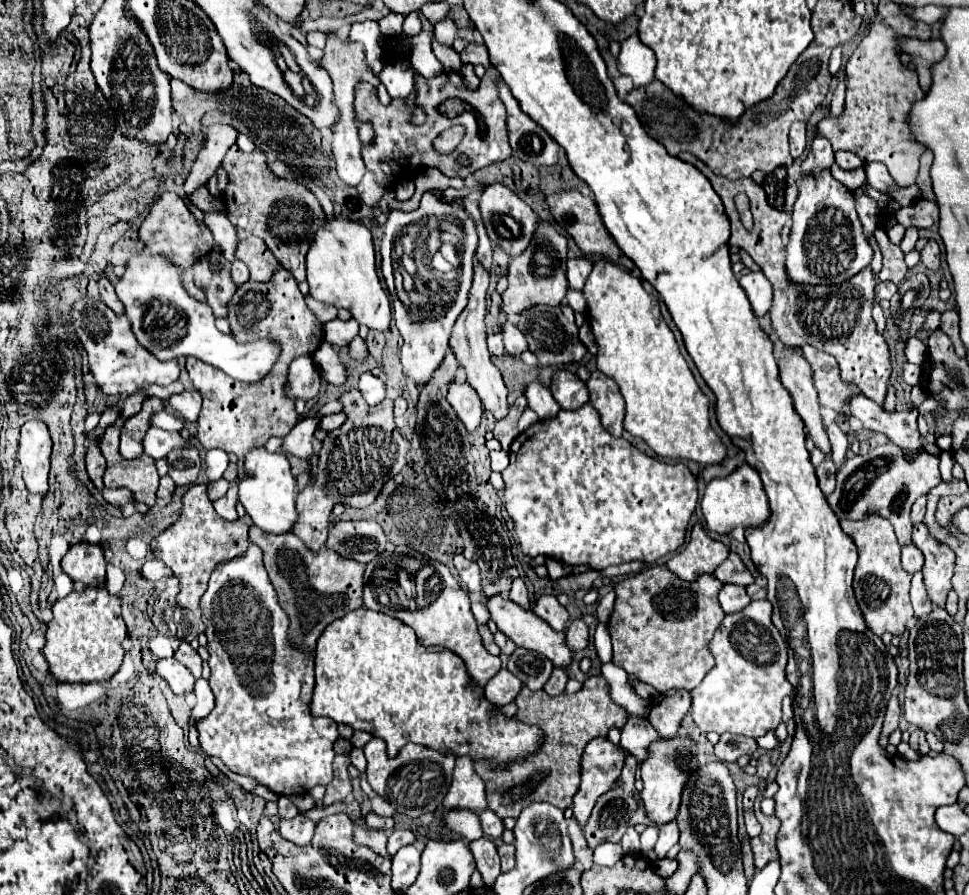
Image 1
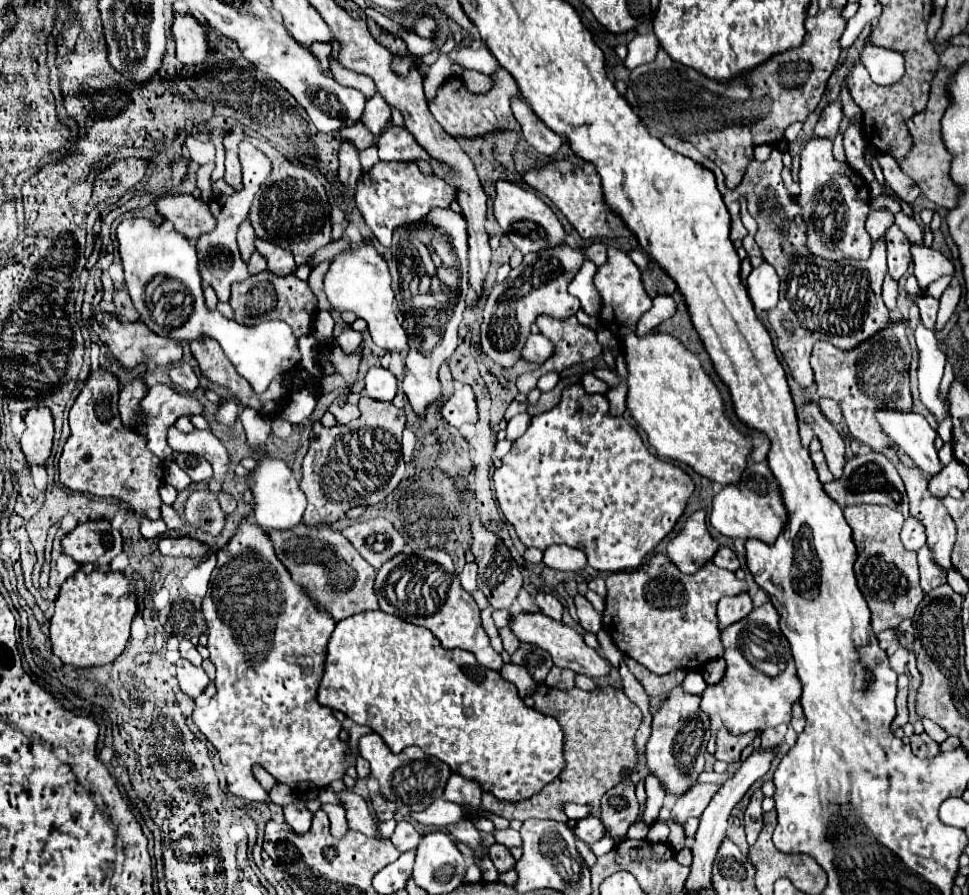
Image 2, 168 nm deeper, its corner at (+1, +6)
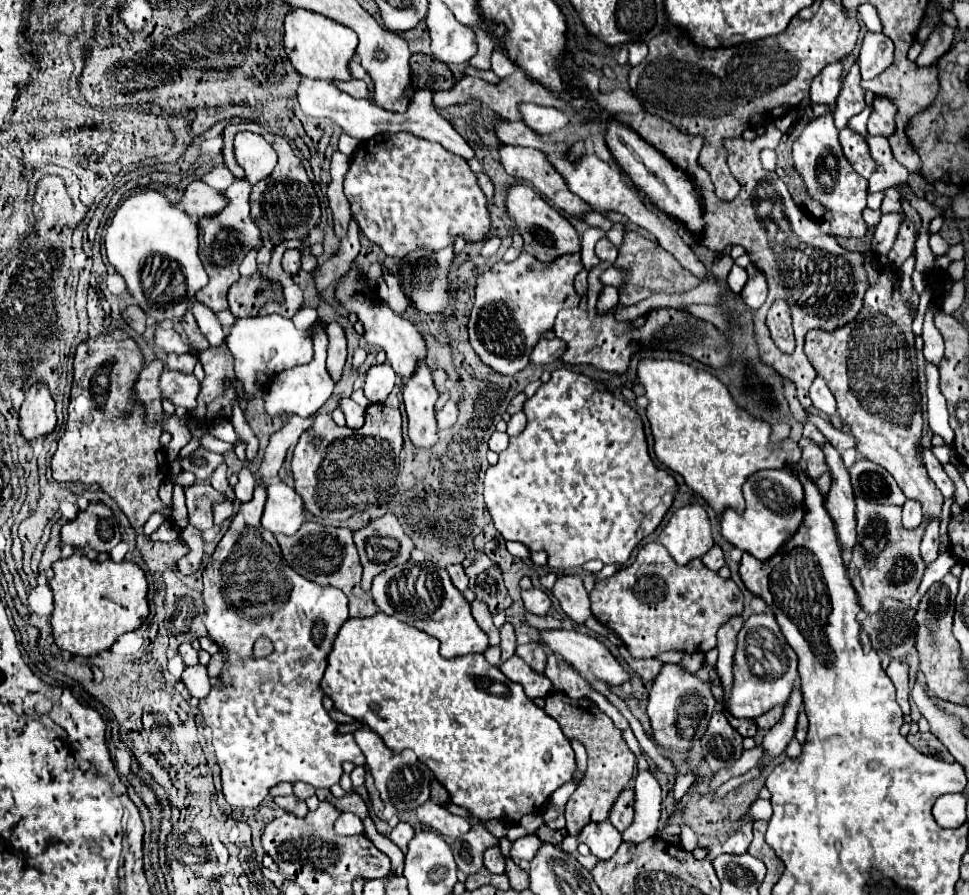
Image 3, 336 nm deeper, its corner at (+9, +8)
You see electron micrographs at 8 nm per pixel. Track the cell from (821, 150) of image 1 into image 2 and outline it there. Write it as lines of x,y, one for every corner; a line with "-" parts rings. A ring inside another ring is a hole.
831,101
825,105
817,125
815,125
815,135
827,135
829,139
833,139
839,131
839,125
843,121
843,109
839,101

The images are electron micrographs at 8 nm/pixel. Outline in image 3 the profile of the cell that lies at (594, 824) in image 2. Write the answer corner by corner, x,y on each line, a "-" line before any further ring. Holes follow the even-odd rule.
601,821
601,823
593,823
593,825
585,825
585,829
581,829
581,833
577,833
577,837
567,835
561,843
561,847
569,853
577,851
579,843
589,845
591,853
595,857
607,859
611,857
617,847
621,845
621,833
609,823
609,821

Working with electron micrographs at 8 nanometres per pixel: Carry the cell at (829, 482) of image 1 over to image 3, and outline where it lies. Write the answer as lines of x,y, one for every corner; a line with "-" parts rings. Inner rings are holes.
801,439
799,445
801,445
801,451
803,451
803,455
801,455
801,463
803,463
805,471
809,473
809,477
811,477
813,481
817,481
817,479
827,471
825,455
823,455
821,447
815,445
815,443
809,441
809,439

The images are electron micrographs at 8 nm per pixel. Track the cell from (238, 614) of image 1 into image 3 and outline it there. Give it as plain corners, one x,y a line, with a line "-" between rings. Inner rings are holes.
261,483
255,489
253,499
239,507
237,515
231,521
231,527
217,543
209,565
203,569
205,627
209,637
217,643
219,651
225,653
225,663
217,677
221,685
213,687
211,693
199,701
199,711
203,715
203,723
213,731
213,747
217,763
221,767
223,797
233,807
259,807
267,797
267,791
281,781
303,781
313,787
331,787
339,783
343,775
343,761
351,761
353,765
365,763
365,757
357,747
353,735
337,733
337,723
323,709
323,691
319,689
337,629
349,617
347,597
341,589
321,587
313,581
307,581
287,565
273,533
261,529
259,523
265,497
265,485
-
235,593
251,597
241,605
227,605
225,595
-
317,621
323,621
325,625
321,643
315,643
311,635
311,629
-
259,637
269,637
273,643
273,653
265,659
253,657
253,643

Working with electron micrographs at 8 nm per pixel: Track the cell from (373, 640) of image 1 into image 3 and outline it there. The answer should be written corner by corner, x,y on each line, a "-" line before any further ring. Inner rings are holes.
377,613
373,617
363,617
363,619
347,619
341,629
337,631
337,637
333,641
333,649
327,657
327,671
323,675
321,681
321,689
327,697
331,697
333,705
337,711
351,715
355,721
369,725
375,733
379,733
379,737
383,739
383,743
391,749
391,751
403,751
403,749
411,749
415,751
415,755
419,757
421,763
425,763
435,779
451,793
451,801
455,805
461,805
465,809
471,811
471,815
479,817
481,821
487,819
499,819
507,825
517,825
519,819
525,813
537,813
543,809
543,805
549,801
549,797
553,795
553,791
557,787
561,787
563,783
567,783
573,777
575,771
575,753
571,749
571,743
563,737
563,731
559,727
559,723
549,717
543,709
539,709
525,693
523,687
519,683
513,683
511,679
507,679
499,667
493,667
487,663
487,659
483,655
461,655
461,657
453,657
453,659
445,659
439,655
439,641
429,637
427,633
409,627
401,621
397,621
395,617
389,617
385,613

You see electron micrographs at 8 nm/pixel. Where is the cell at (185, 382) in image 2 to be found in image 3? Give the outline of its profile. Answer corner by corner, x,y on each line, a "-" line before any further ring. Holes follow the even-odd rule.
171,353
169,359
167,359
167,369
173,369
173,371
179,371
179,373
193,373
193,367
197,363
197,357
195,355
175,355

